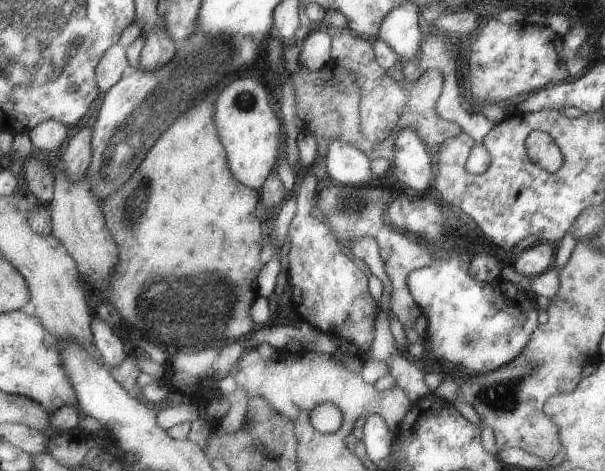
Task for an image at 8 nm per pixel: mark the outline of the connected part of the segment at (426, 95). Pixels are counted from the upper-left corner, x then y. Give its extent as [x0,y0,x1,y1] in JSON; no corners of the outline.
[387,62,463,152]

